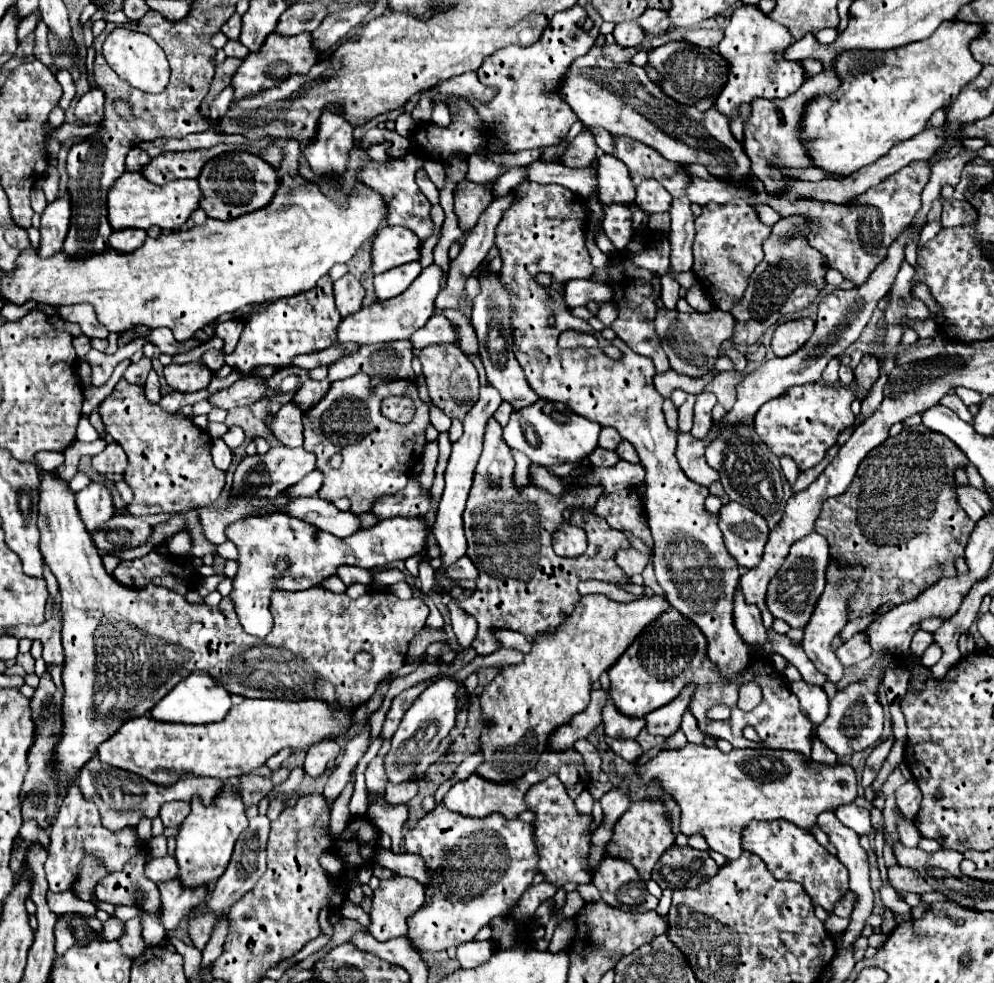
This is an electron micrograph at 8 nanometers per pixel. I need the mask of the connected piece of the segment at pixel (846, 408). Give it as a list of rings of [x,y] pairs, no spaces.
[[[821,383],[797,385],[787,389],[783,397],[767,401],[755,415],[755,433],[777,455],[791,455],[799,471],[807,471],[823,461],[827,449],[835,445],[839,433],[855,423],[851,403],[857,393],[851,387],[829,387]]]

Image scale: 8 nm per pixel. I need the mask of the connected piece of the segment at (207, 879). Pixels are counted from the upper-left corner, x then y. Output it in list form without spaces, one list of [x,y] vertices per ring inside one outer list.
[[[225,785],[209,805],[203,805],[203,801],[195,795],[191,799],[191,813],[179,827],[177,835],[175,859],[179,863],[181,881],[185,885],[203,885],[217,881],[223,875],[223,869],[227,869],[233,845],[247,825],[249,821],[245,817],[245,805],[241,793],[235,787]]]

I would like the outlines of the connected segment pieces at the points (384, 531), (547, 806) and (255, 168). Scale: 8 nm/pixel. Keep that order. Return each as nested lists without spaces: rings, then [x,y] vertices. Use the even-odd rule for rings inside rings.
[[[271,513],[267,517],[249,517],[243,521],[235,521],[225,529],[225,535],[239,551],[239,571],[233,579],[233,589],[229,597],[235,603],[235,611],[243,629],[255,637],[265,637],[273,627],[269,597],[275,585],[283,585],[283,589],[287,591],[309,589],[319,585],[327,577],[337,575],[337,567],[341,565],[373,569],[391,561],[405,561],[407,557],[427,547],[427,529],[423,517],[383,519],[375,527],[359,529],[349,537],[339,539],[307,521],[289,517],[287,513]],[[283,555],[291,559],[291,567],[283,575],[279,575],[279,571],[275,569],[275,561]]]
[[[547,777],[545,781],[535,783],[527,791],[527,805],[535,811],[535,843],[539,849],[539,871],[545,875],[545,881],[551,881],[555,887],[567,883],[591,883],[591,871],[587,869],[587,855],[591,849],[589,825],[593,817],[579,815],[573,801],[569,799],[563,783],[557,777]]]
[[[227,153],[223,157],[217,157],[215,161],[207,163],[199,175],[199,185],[203,189],[203,201],[201,209],[211,217],[219,221],[241,217],[243,213],[265,209],[275,191],[277,191],[277,171],[271,169],[265,161],[259,161],[259,157],[251,157],[249,153]]]

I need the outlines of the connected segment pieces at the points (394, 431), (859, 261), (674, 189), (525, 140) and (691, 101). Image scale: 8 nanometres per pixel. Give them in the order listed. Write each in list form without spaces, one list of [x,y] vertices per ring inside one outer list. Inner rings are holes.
[[[357,373],[331,383],[327,395],[303,415],[303,447],[317,455],[317,467],[323,469],[325,475],[319,497],[325,501],[349,497],[351,511],[355,515],[363,515],[371,511],[375,499],[399,493],[407,485],[409,471],[423,455],[429,423],[429,405],[419,399],[417,385],[413,381],[389,381],[373,387],[365,373]],[[387,395],[407,395],[415,401],[417,411],[409,425],[399,425],[383,417],[379,407]],[[335,453],[343,457],[339,469],[329,465],[329,459]]]
[[[915,161],[899,173],[887,177],[867,193],[859,195],[851,205],[831,205],[819,201],[767,201],[781,217],[805,213],[811,219],[809,241],[829,259],[829,267],[837,269],[845,279],[861,285],[873,269],[887,257],[887,249],[907,229],[915,213],[921,209],[921,191],[931,175],[929,161]]]
[[[613,137],[613,141],[615,141],[613,157],[627,165],[635,187],[639,187],[643,179],[657,179],[673,199],[687,195],[689,173],[685,165],[667,161],[649,145],[643,145],[629,137]]]
[[[575,5],[575,9],[555,13],[535,45],[525,49],[519,45],[503,47],[489,55],[479,67],[479,81],[487,87],[497,87],[499,93],[489,103],[475,101],[473,97],[467,97],[467,101],[479,113],[481,129],[487,139],[499,139],[507,153],[557,145],[577,121],[573,109],[559,97],[559,87],[569,65],[577,57],[585,55],[595,41],[595,37],[589,37],[579,25],[583,17],[587,17],[587,13],[579,5]]]
[[[671,41],[667,45],[649,51],[649,65],[663,75],[663,81],[659,85],[669,97],[673,97],[683,105],[695,105],[699,111],[707,111],[715,103],[715,97],[727,83],[727,69],[729,69],[727,63],[719,57],[719,53],[705,49],[703,53],[697,55],[695,47],[687,45],[685,41]]]

